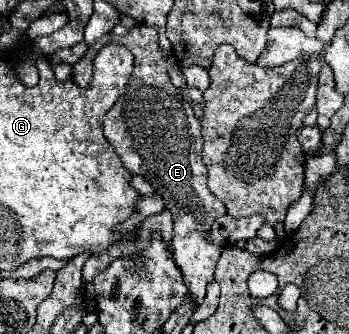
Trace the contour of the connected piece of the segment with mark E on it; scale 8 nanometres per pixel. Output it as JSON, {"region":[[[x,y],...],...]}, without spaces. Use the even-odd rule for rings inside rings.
{"region":[[[137,26],[131,28],[127,36],[121,36],[123,40],[119,44],[133,44],[133,56],[135,56],[135,72],[131,76],[131,102],[129,102],[129,122],[125,122],[123,118],[107,118],[103,122],[103,134],[109,140],[109,144],[115,148],[115,152],[119,154],[119,158],[123,160],[125,168],[131,174],[141,174],[143,178],[147,178],[151,182],[151,186],[157,190],[157,194],[161,194],[165,208],[171,210],[173,214],[173,258],[177,262],[177,266],[183,272],[183,282],[189,290],[189,296],[193,298],[193,304],[199,306],[205,298],[205,286],[209,282],[213,282],[213,272],[215,272],[215,264],[221,256],[221,246],[211,244],[209,242],[209,230],[213,220],[217,220],[219,216],[225,214],[225,206],[211,194],[211,190],[207,188],[207,168],[203,164],[201,158],[201,148],[203,148],[203,136],[201,136],[201,122],[195,118],[193,108],[185,102],[185,98],[181,96],[181,92],[171,84],[169,80],[169,60],[163,60],[163,54],[159,50],[157,44],[157,30],[149,28],[149,26]],[[141,90],[145,90],[145,102],[133,102],[133,100],[141,100]]]}

